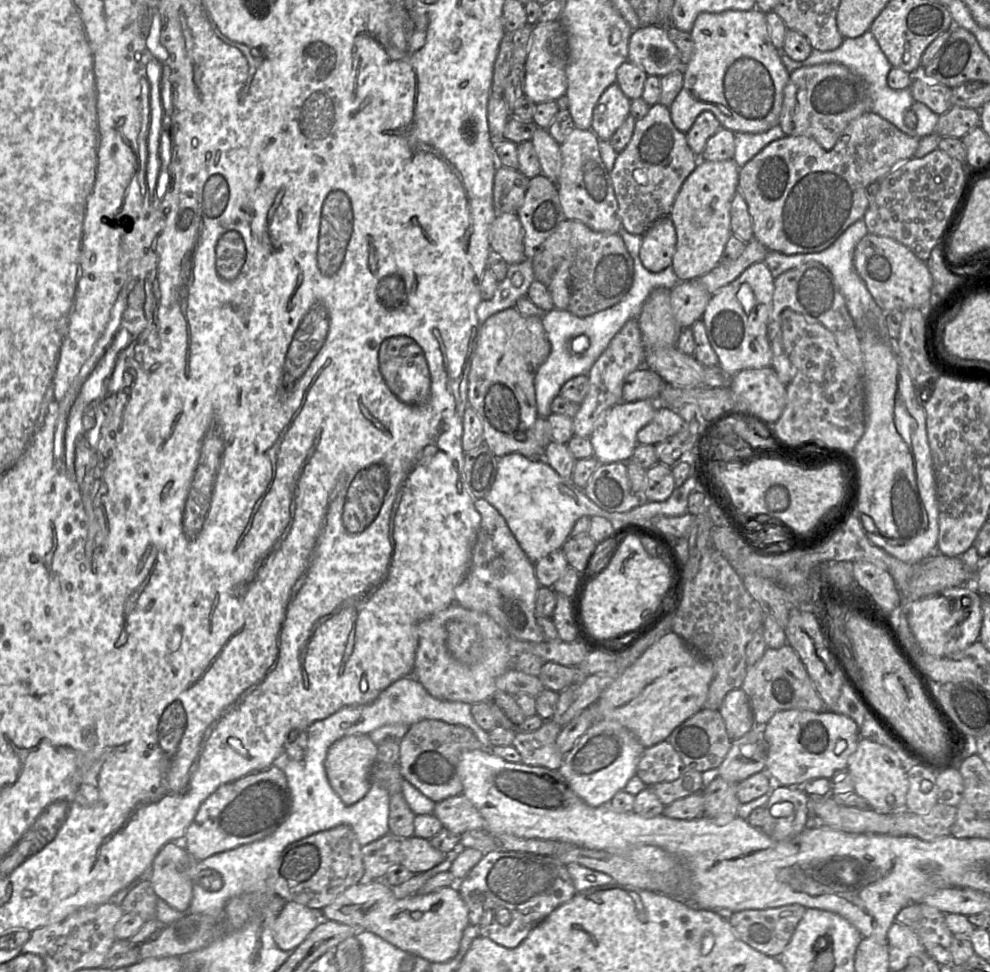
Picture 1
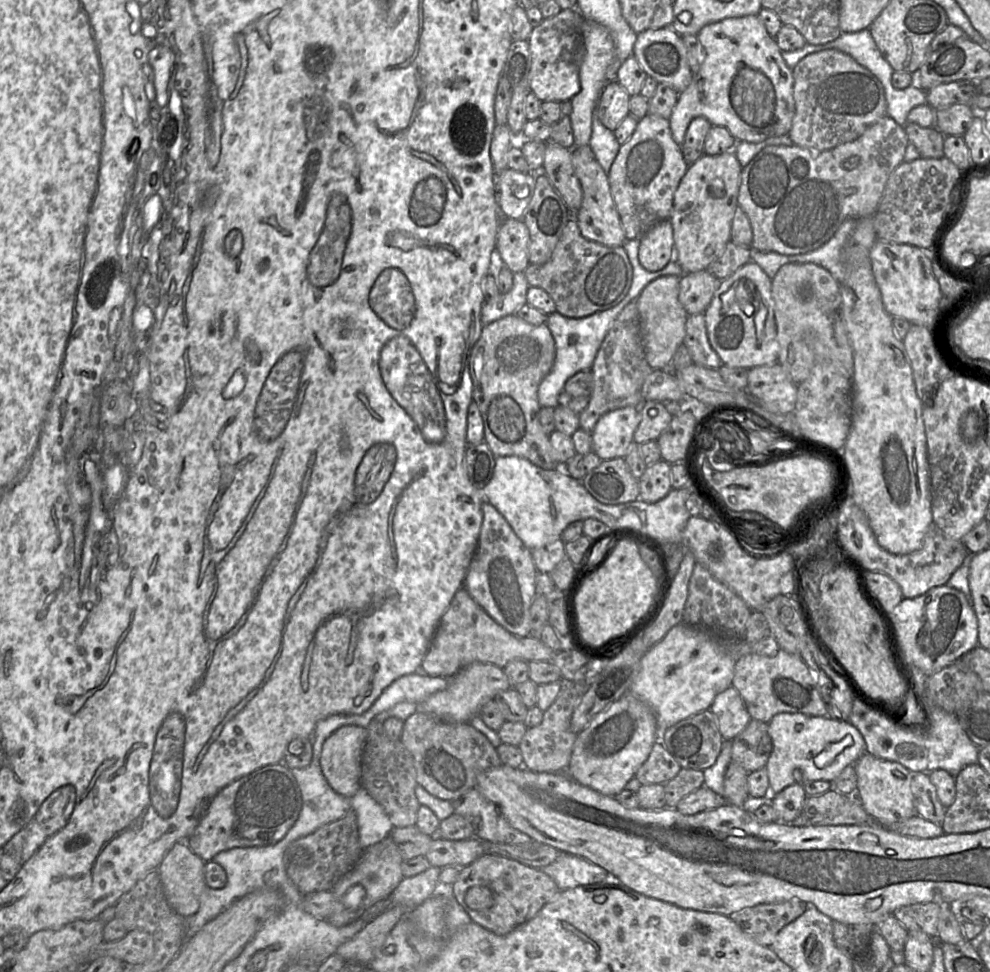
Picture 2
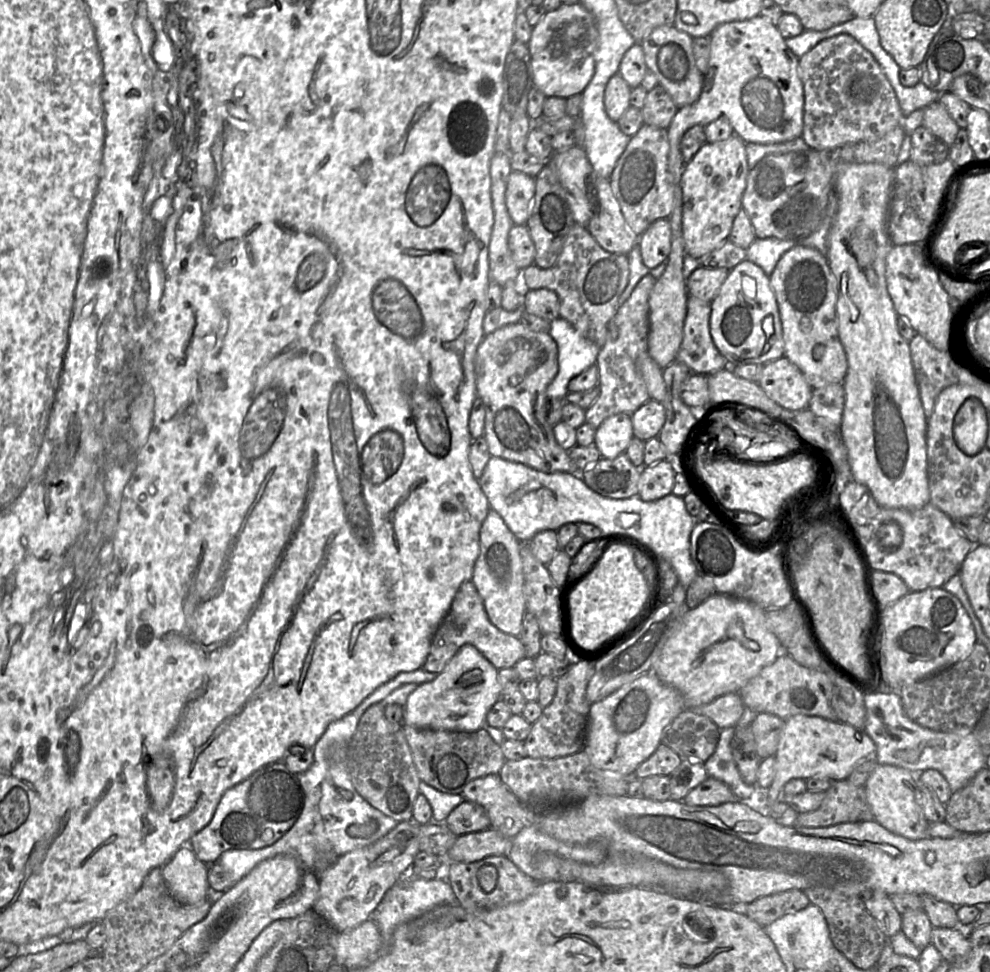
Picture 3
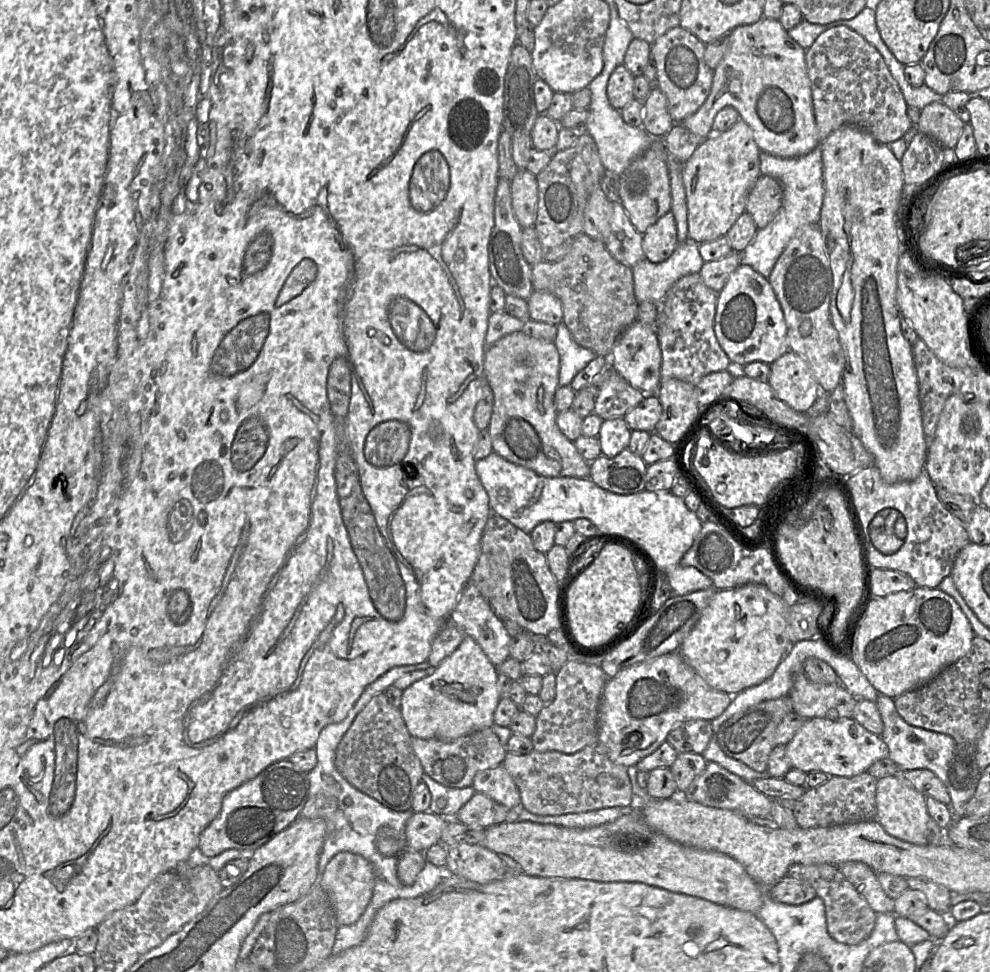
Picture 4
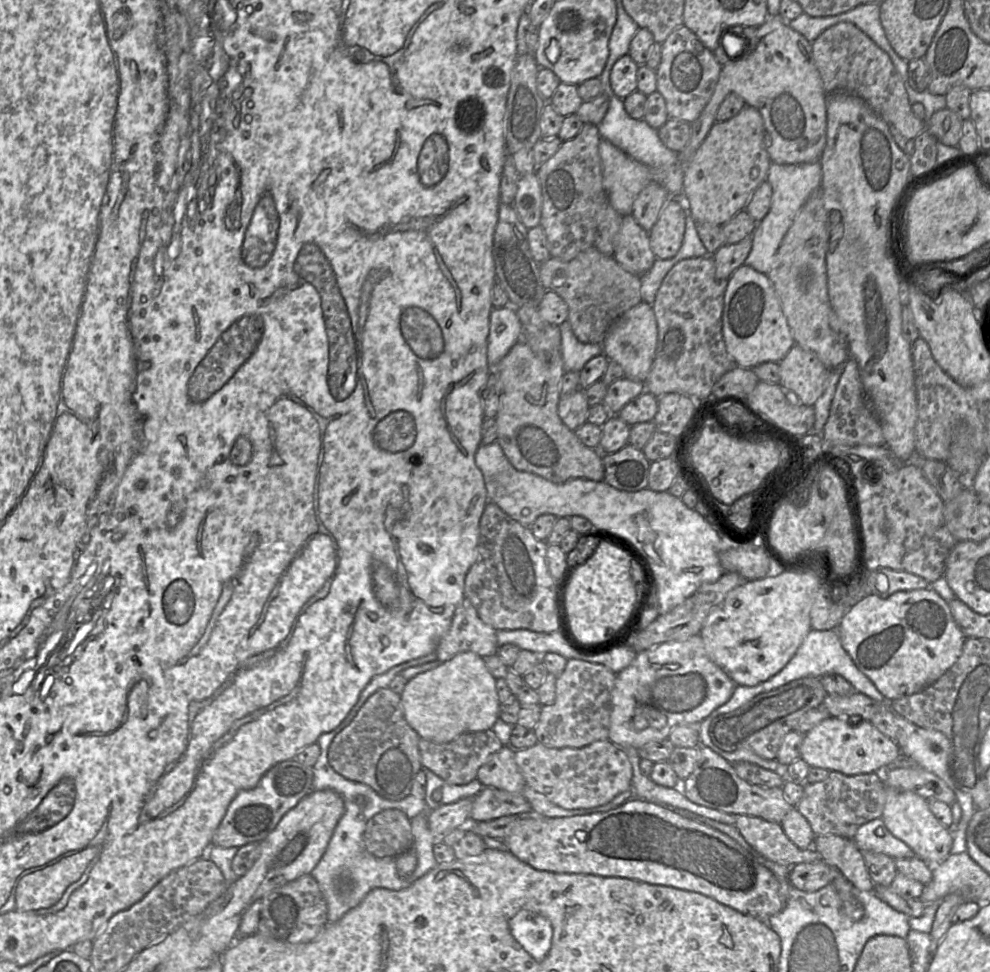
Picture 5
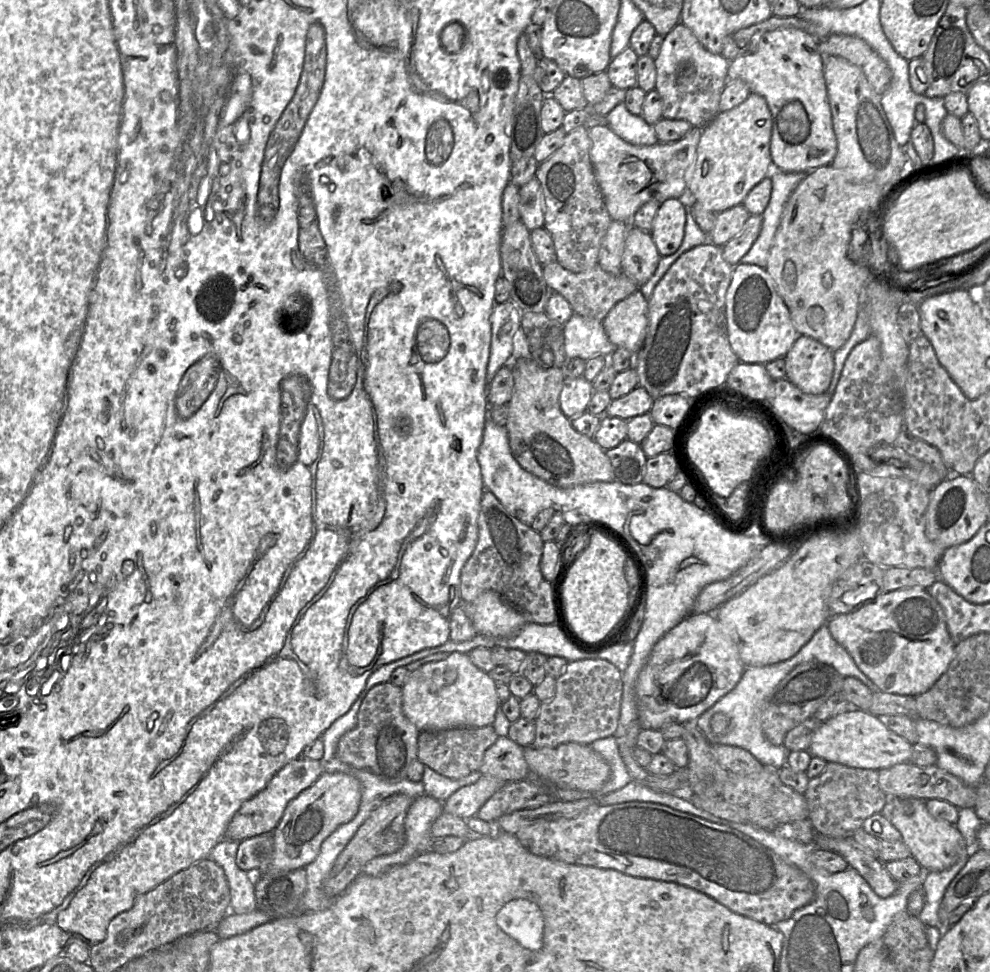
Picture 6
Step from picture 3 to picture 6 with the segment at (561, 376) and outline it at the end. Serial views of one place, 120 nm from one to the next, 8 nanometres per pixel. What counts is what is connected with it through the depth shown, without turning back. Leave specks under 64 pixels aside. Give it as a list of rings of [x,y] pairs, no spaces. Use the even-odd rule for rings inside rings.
[[[573,313],[563,325],[565,355],[584,361],[597,356],[610,355],[617,348],[607,337],[602,321],[587,319]]]

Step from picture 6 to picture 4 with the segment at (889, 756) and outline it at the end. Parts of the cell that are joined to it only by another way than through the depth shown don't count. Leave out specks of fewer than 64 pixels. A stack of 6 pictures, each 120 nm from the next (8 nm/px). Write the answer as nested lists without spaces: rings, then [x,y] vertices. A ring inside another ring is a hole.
[[[815,717],[805,720],[786,744],[786,753],[791,768],[805,773],[823,772],[829,777],[852,777],[866,772],[878,759],[888,757],[889,748],[881,736],[871,733],[852,717],[837,720]]]

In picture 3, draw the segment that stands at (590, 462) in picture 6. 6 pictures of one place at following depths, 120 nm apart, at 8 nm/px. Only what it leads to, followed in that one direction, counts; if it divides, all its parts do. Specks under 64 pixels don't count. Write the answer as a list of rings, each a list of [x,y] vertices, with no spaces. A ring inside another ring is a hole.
[[[512,323],[498,328],[494,332],[485,335],[479,344],[475,357],[474,357],[474,373],[476,381],[476,395],[483,401],[485,407],[485,427],[484,438],[488,444],[488,449],[491,456],[506,459],[511,462],[521,463],[535,470],[544,473],[554,472],[568,472],[575,473],[575,466],[572,463],[569,452],[563,449],[556,441],[553,434],[553,426],[547,422],[546,418],[546,389],[548,385],[553,381],[558,372],[558,348],[554,339],[548,332],[536,332],[528,329],[522,323]]]

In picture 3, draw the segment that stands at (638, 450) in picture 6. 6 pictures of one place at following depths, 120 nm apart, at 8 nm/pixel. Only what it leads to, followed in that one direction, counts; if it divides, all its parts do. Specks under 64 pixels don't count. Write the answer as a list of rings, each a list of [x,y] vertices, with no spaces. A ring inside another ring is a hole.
[[[626,453],[620,454],[615,459],[600,459],[583,472],[578,472],[585,484],[599,495],[612,499],[625,499],[638,496],[638,481],[640,468],[634,466]]]

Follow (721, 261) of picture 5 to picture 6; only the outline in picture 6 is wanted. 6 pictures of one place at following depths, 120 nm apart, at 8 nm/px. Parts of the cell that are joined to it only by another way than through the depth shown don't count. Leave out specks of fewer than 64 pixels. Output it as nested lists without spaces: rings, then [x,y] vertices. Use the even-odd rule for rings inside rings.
[[[750,215],[742,231],[722,247],[723,258],[731,266],[740,263],[758,238],[762,227],[762,215]]]

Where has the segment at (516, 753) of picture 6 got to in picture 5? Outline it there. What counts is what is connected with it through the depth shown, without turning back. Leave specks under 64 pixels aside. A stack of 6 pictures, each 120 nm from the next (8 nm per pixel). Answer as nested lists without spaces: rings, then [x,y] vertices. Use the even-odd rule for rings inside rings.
[[[503,746],[491,754],[477,774],[484,787],[493,787],[510,793],[522,793],[525,780],[515,762],[515,749]]]

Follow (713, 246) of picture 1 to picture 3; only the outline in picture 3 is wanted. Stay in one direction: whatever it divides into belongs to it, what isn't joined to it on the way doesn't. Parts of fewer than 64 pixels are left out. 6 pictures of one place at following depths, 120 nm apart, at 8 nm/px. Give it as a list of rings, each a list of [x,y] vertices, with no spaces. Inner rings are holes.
[[[736,134],[722,141],[705,142],[686,163],[681,179],[682,228],[689,257],[699,260],[729,241],[734,219],[742,209],[749,170],[746,143]]]

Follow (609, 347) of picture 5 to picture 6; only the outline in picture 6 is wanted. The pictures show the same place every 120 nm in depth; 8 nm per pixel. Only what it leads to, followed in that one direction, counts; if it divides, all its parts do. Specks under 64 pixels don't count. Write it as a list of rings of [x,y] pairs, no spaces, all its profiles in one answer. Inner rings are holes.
[[[640,289],[617,302],[602,321],[608,339],[617,348],[637,353],[648,327],[648,300]]]

